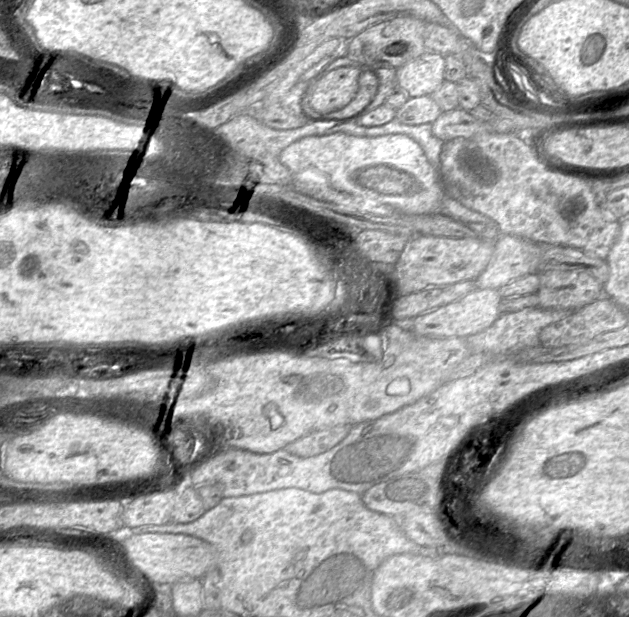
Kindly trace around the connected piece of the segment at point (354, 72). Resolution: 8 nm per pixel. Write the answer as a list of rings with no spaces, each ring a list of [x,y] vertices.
[[[344,66],[336,68],[321,77],[314,76],[317,78],[310,83],[314,83],[314,90],[311,95],[311,107],[322,115],[339,111],[346,107],[356,96],[358,91],[358,79],[361,74],[361,68],[353,66]]]

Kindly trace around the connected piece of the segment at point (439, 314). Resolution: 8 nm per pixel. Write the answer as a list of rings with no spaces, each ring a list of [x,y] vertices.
[[[476,289],[461,299],[423,313],[414,319],[413,331],[425,337],[468,337],[491,326],[500,316],[498,289]]]

